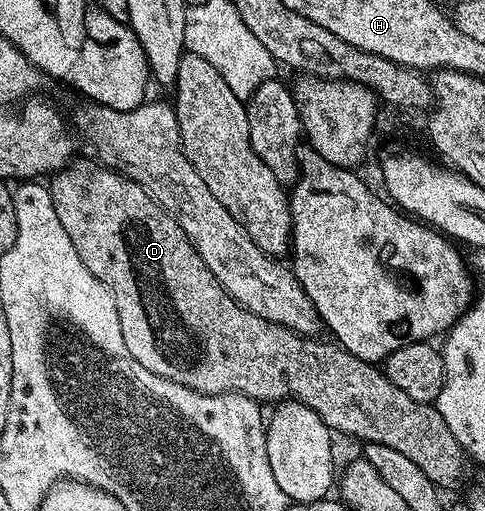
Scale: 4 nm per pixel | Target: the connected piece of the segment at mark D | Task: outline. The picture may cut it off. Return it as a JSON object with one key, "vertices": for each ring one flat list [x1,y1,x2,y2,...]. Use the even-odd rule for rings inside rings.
{"vertices":[[96,161,77,162,62,167,48,184,55,213,59,213,59,222,67,229,67,237,71,237,71,245,75,245,83,265,111,289,119,313,119,329,123,329,123,345,143,369,151,369,159,377,204,395,235,393,262,404,292,401,307,405,338,436,350,435,361,439,362,444,388,445,404,453,438,488,453,487,464,477,465,450,455,441,455,433,447,429,447,421,443,421,434,404,411,401,403,389,391,385,380,366,355,357,336,342,320,343,320,338,302,337,281,323,272,323,240,307,207,269,175,217,168,215,144,189]]}

